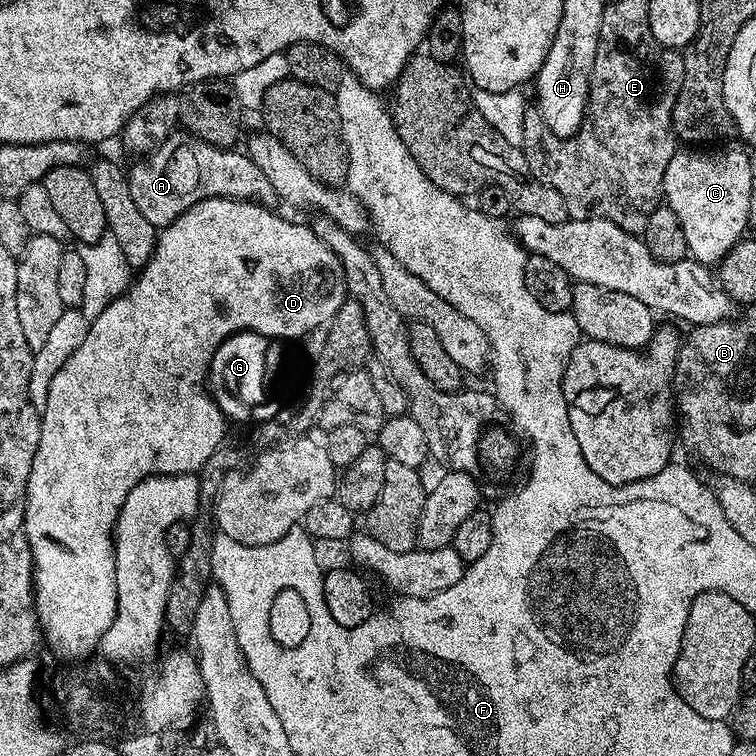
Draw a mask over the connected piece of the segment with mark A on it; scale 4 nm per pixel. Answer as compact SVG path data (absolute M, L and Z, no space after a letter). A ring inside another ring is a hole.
M183 130L137 160L140 161L133 168L127 169L130 198L158 230L173 224L190 206L219 196L227 200L255 200L265 206L277 203L274 186L247 154L236 148L210 146L210 142L202 142Z

